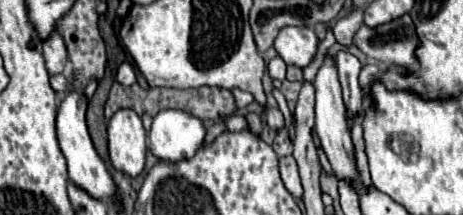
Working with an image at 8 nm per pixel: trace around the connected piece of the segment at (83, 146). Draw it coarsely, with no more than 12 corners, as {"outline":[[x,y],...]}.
{"outline":[[68,91],[56,113],[70,181],[96,199],[116,193],[88,127],[88,99]]}

